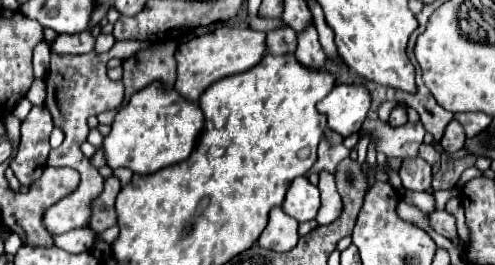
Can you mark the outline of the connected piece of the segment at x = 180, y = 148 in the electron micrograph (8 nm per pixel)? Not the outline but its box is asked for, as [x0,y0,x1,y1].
[102,83,204,175]

